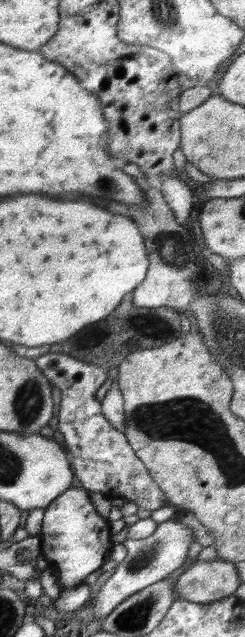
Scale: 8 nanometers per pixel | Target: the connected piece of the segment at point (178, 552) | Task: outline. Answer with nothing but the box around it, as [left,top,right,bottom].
[92,516,194,621]

